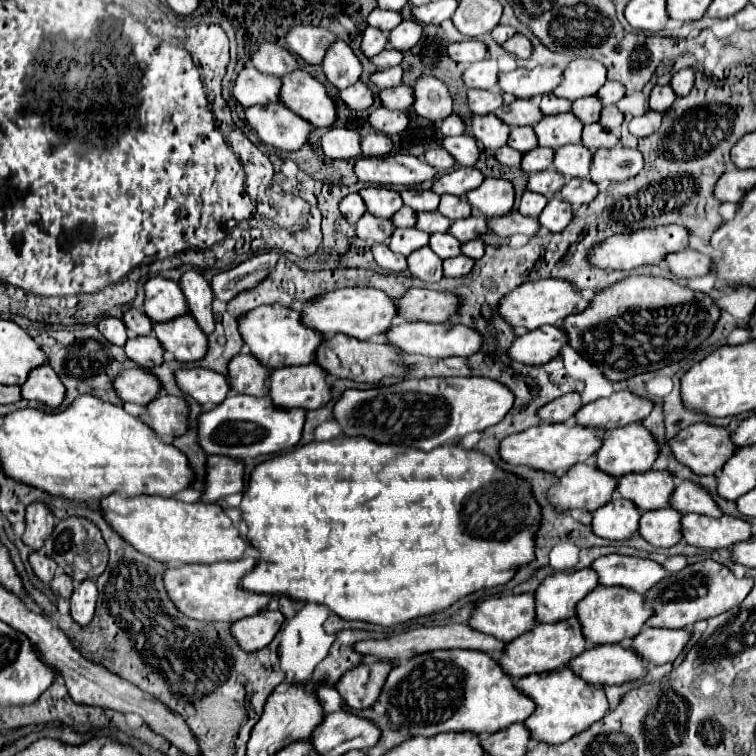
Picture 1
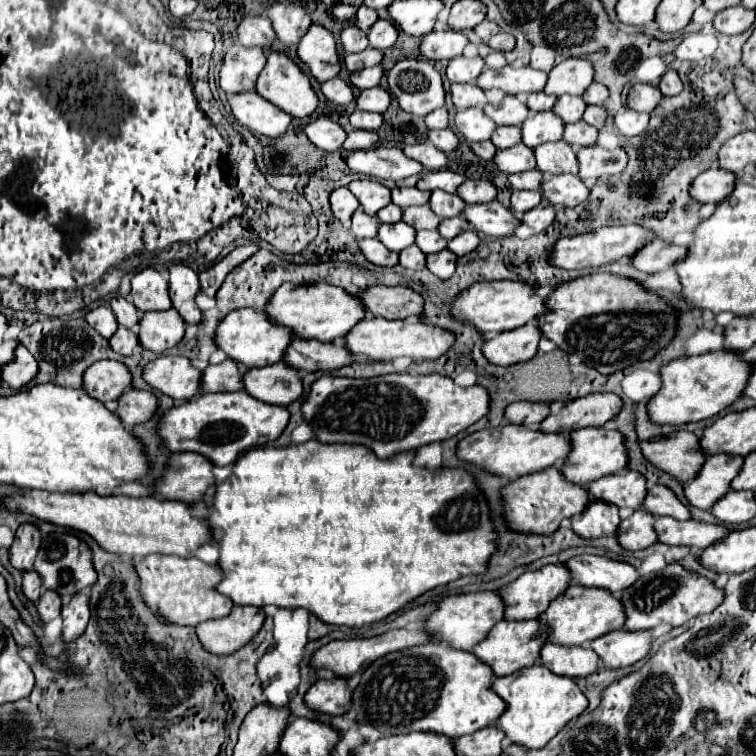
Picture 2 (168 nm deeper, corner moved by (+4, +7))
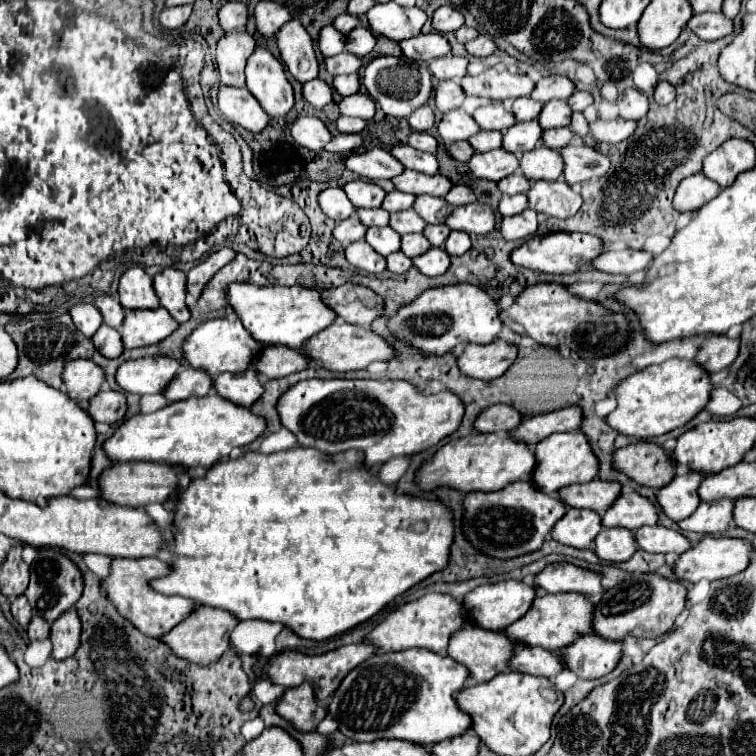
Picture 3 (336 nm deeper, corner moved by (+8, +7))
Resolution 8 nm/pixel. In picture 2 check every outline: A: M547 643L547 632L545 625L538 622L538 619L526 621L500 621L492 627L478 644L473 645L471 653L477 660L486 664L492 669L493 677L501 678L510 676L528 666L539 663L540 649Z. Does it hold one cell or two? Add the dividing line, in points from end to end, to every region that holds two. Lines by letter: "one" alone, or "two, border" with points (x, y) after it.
A: one

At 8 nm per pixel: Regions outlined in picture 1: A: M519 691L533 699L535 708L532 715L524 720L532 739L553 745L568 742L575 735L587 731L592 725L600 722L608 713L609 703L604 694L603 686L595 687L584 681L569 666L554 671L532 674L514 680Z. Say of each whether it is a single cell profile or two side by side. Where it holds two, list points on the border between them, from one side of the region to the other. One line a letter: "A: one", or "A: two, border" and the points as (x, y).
A: one

